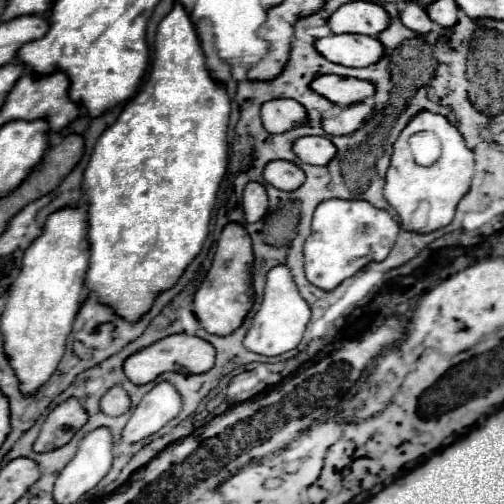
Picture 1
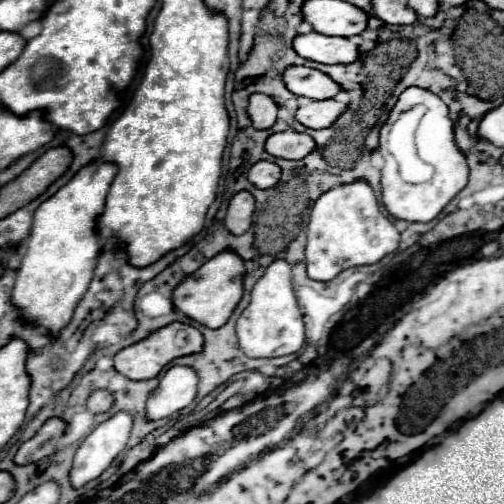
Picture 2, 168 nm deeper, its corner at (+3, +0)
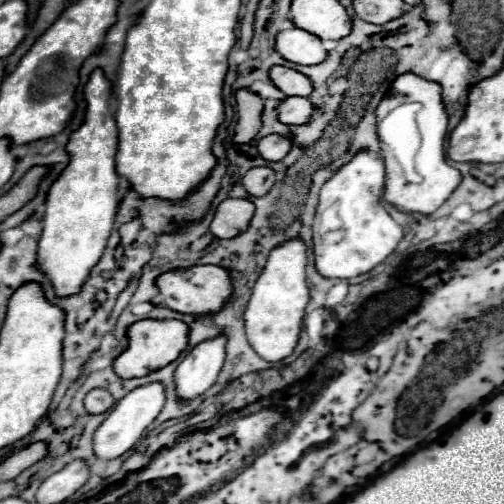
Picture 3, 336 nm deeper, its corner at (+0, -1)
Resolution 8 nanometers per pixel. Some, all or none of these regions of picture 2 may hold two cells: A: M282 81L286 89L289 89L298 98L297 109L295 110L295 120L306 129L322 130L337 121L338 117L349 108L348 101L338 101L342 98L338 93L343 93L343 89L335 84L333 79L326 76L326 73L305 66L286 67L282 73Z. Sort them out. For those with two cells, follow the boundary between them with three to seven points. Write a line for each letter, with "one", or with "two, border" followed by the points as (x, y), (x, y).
A: two, border (337, 98), (312, 99), (300, 97), (298, 99)

